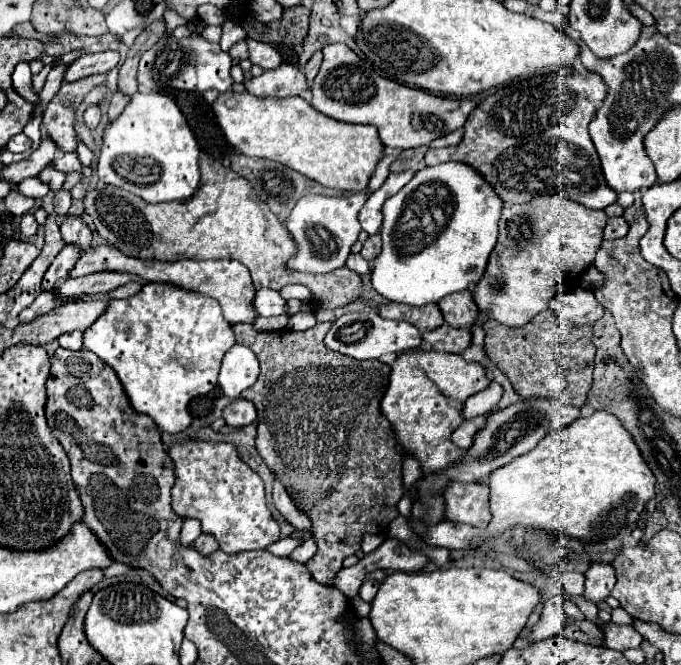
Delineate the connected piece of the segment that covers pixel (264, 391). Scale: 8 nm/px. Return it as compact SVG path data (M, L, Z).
M235 323L233 325L233 331L235 331L235 341L239 345L247 345L259 359L261 363L261 373L259 373L259 379L247 389L243 391L241 397L253 401L255 409L257 409L257 417L259 417L259 425L257 425L257 451L259 455L263 457L263 461L267 463L267 467L275 473L275 477L279 477L279 481L285 485L287 493L291 495L293 503L311 519L313 523L313 537L315 537L315 543L317 543L317 553L305 563L307 569L311 571L311 575L319 581L319 583L327 583L327 585L333 585L333 579L335 575L339 573L339 569L343 567L343 559L357 553L361 549L361 541L363 541L363 535L367 533L381 533L389 527L389 523L399 515L399 509L397 509L397 503L399 499L403 497L403 479L401 479L401 463L403 463L403 447L401 443L395 439L395 433L393 433L393 427L391 427L391 421L389 419L383 419L383 413L379 411L379 401L383 399L385 395L385 389L387 389L387 383L389 383L389 373L391 373L391 367L381 363L381 361L357 361L357 359L351 359L351 357L345 357L345 355L339 355L331 349L327 349L323 345L323 337L325 333L329 331L331 323L317 323L315 327L307 329L307 331L289 331L289 329L281 329L281 331L257 331L253 329L251 325L247 323Z

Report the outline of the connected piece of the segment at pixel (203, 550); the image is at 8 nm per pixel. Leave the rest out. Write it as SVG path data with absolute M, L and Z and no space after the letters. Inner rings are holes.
M205 533L197 537L197 541L193 543L193 547L195 547L201 555L205 555L205 557L207 557L207 555L211 555L211 553L215 553L215 551L219 549L219 547L217 547L217 543L215 543L215 539L213 539L211 535L205 535Z

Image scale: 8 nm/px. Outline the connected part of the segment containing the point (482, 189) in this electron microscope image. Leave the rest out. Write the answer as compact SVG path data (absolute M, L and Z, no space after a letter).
M439 163L425 167L383 205L383 251L371 263L373 287L389 301L423 307L437 303L441 297L455 291L471 289L483 275L489 253L497 243L497 223L501 217L503 201L495 189L467 163Z

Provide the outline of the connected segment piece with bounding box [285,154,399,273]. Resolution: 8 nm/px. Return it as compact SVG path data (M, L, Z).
M385 155L385 159L377 165L365 193L361 195L341 195L341 197L329 197L329 195L303 195L291 215L287 217L285 227L293 235L293 239L299 245L297 255L287 263L289 269L305 271L305 273L329 273L333 269L339 269L345 265L351 245L357 241L357 235L361 231L359 225L359 209L367 201L370 195L376 191L387 179L390 173L390 165L397 159L397 155Z

